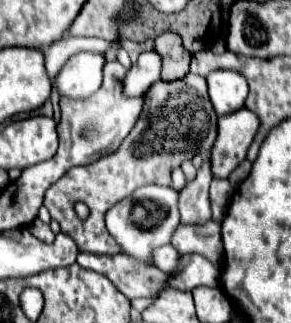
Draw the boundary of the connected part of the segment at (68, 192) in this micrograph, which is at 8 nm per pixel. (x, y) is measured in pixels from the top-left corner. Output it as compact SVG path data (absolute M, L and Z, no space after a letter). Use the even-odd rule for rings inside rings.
M189 73L185 79L177 79L173 83L157 81L145 93L143 111L121 147L115 153L103 155L91 165L69 169L45 193L45 207L49 209L51 217L59 221L61 231L77 241L79 251L99 255L117 253L121 249L105 227L105 213L141 185L171 185L173 169L179 167L185 159L191 159L201 151L209 151L215 137L217 115L209 103L205 77ZM75 201L85 201L89 205L91 215L85 221L75 215Z

